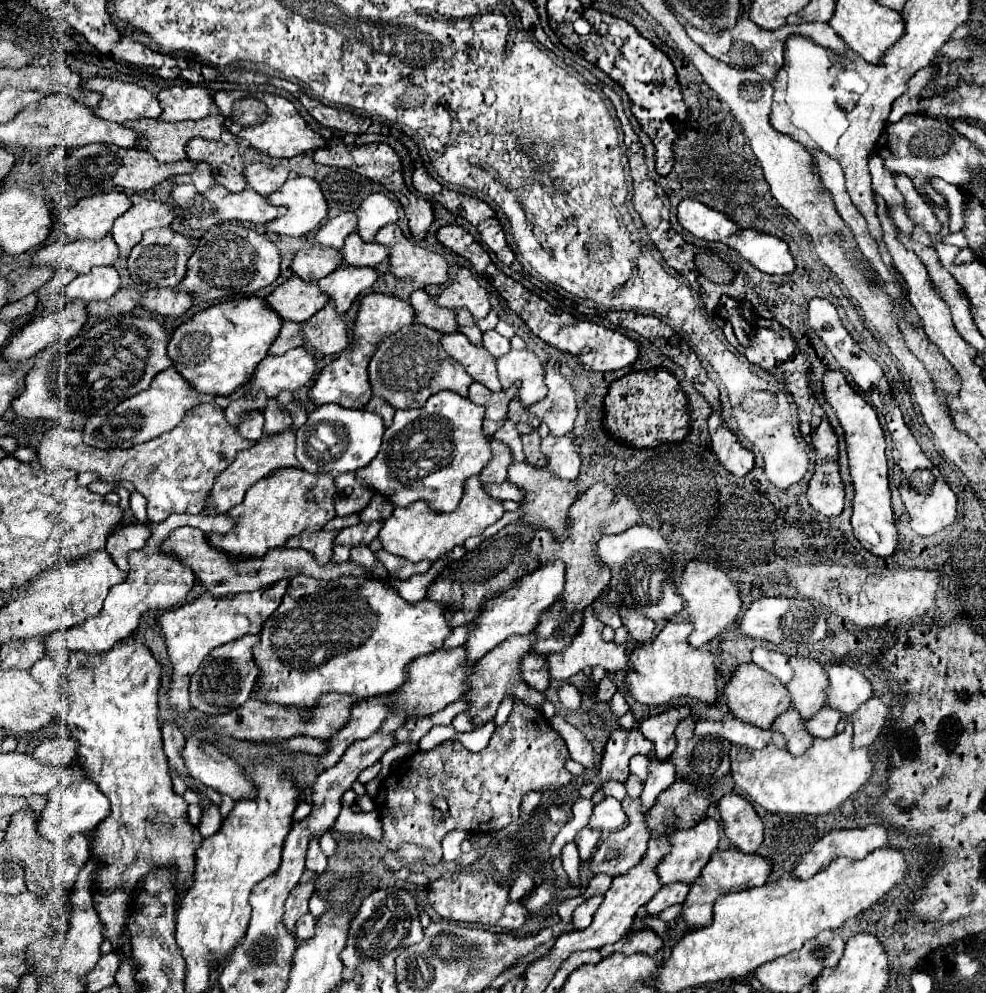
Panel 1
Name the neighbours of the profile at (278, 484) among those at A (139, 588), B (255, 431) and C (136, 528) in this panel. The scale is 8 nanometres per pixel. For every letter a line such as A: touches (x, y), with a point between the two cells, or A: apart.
A: touches (230, 530)
B: apart
C: apart

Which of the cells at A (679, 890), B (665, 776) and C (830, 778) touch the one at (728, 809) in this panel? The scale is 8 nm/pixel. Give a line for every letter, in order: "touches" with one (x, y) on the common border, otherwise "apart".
A: apart
B: apart
C: touches (749, 799)

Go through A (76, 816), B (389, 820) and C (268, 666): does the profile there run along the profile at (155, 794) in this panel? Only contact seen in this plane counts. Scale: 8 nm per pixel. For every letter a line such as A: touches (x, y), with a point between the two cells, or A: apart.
A: touches (106, 797)
B: apart
C: apart

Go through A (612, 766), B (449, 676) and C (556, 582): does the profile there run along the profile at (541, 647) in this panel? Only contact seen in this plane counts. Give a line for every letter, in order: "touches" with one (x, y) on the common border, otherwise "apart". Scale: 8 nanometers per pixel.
A: apart
B: apart
C: touches (538, 621)

